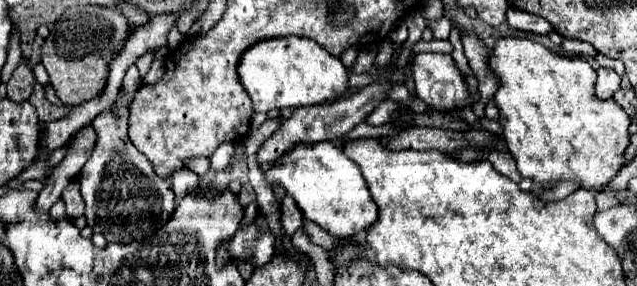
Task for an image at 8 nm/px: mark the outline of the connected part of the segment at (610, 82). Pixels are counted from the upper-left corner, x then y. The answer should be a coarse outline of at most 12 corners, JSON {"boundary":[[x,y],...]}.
{"boundary":[[597,69],[595,93],[611,99],[621,77],[613,69]]}

